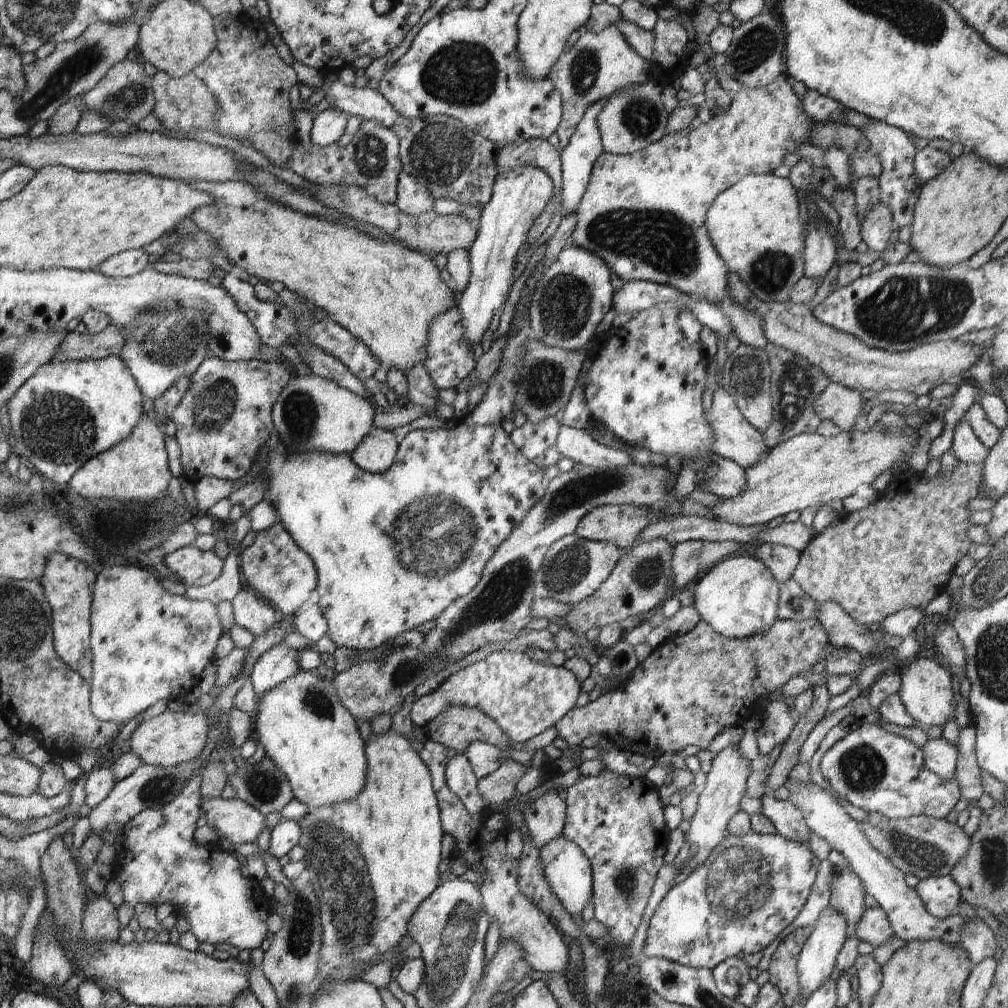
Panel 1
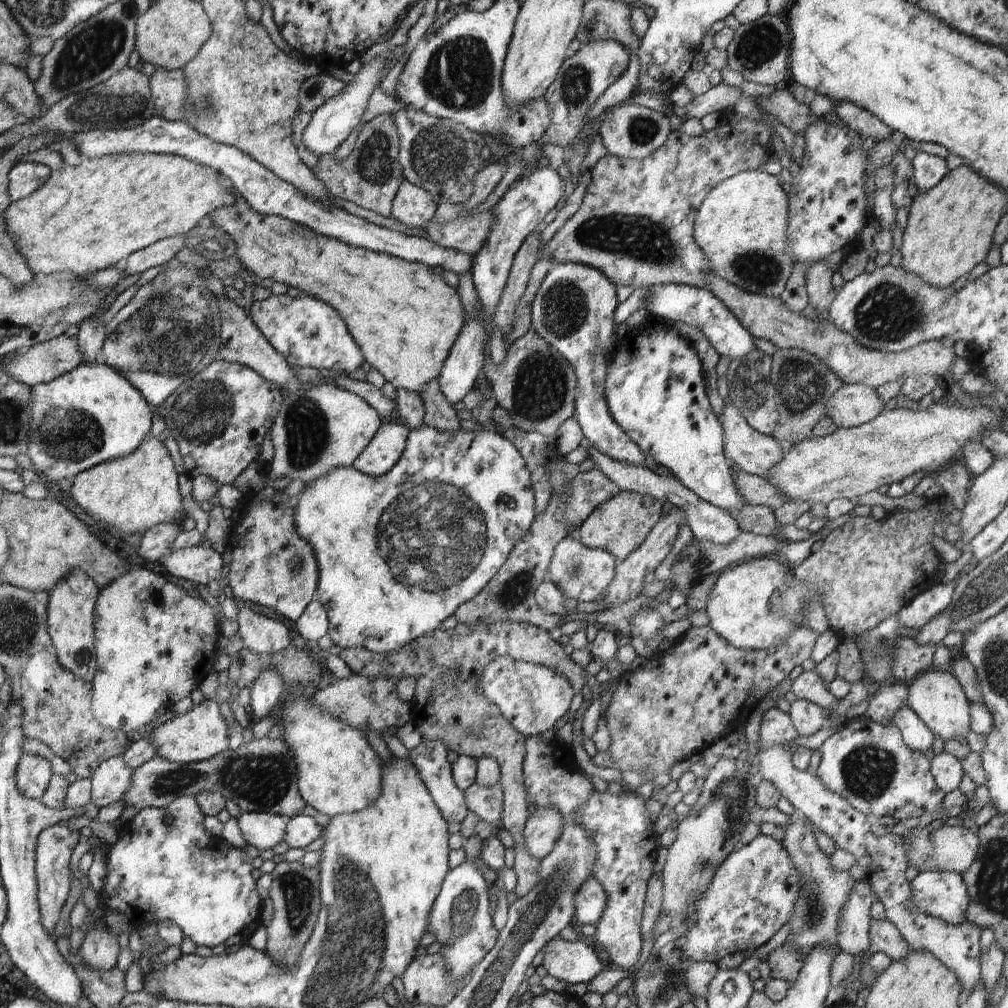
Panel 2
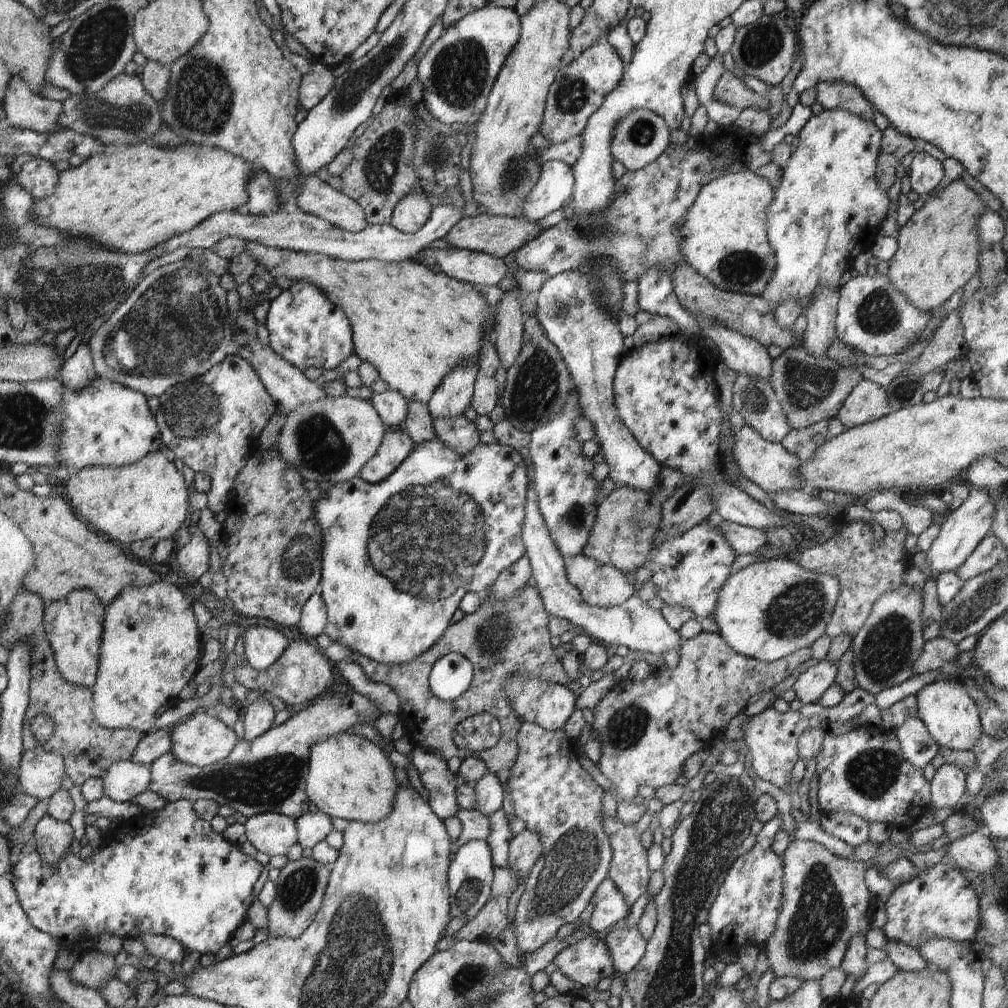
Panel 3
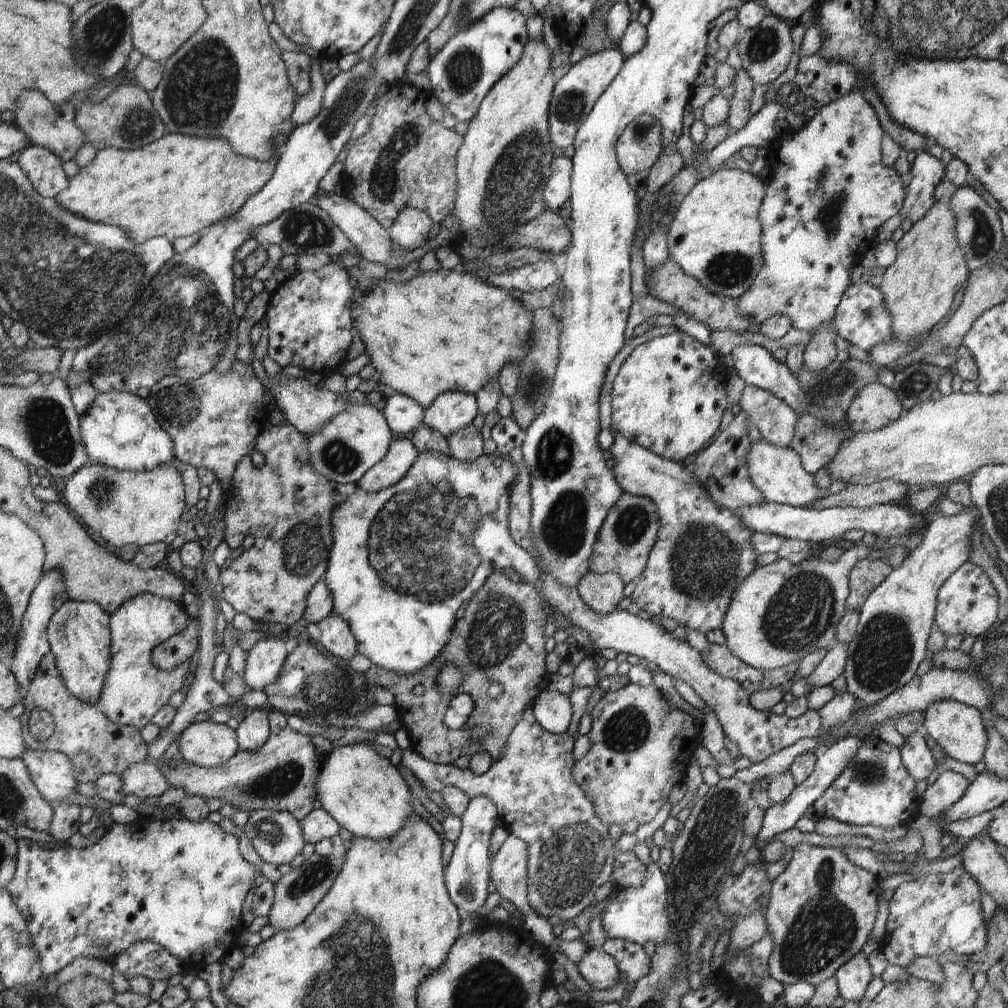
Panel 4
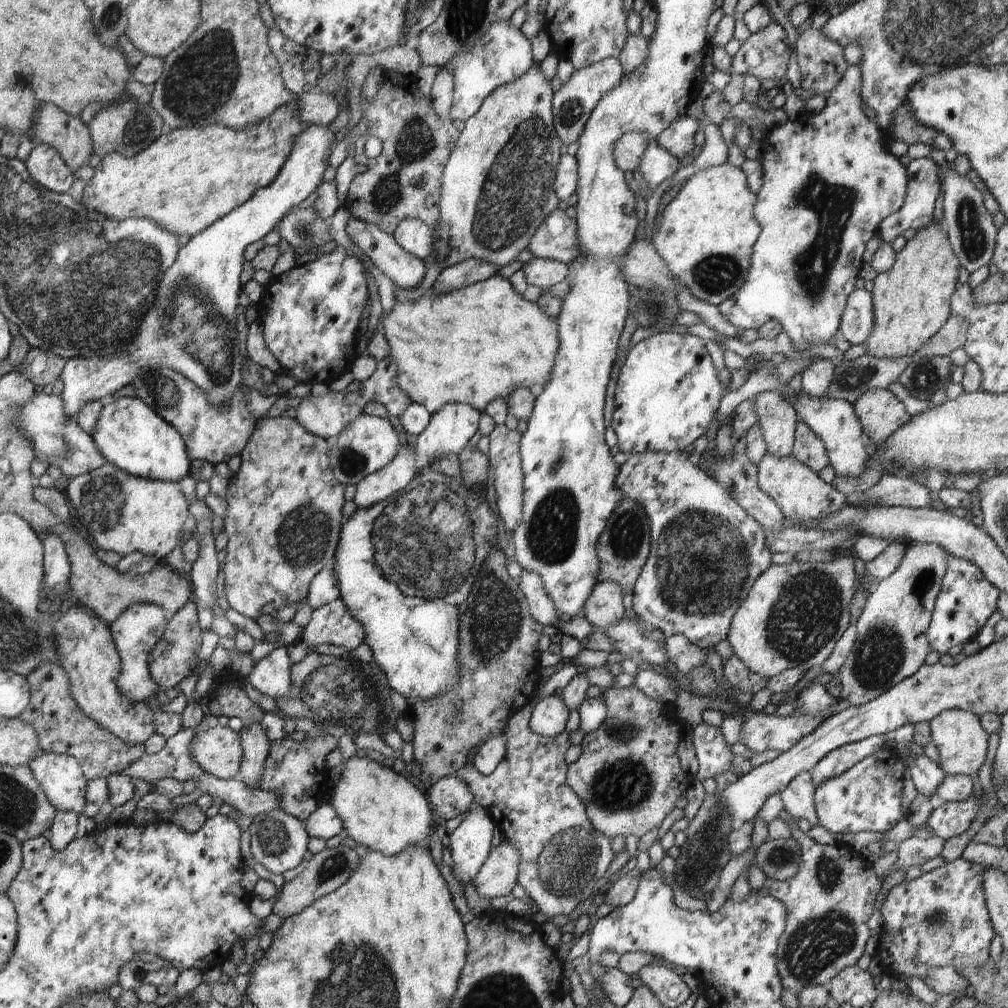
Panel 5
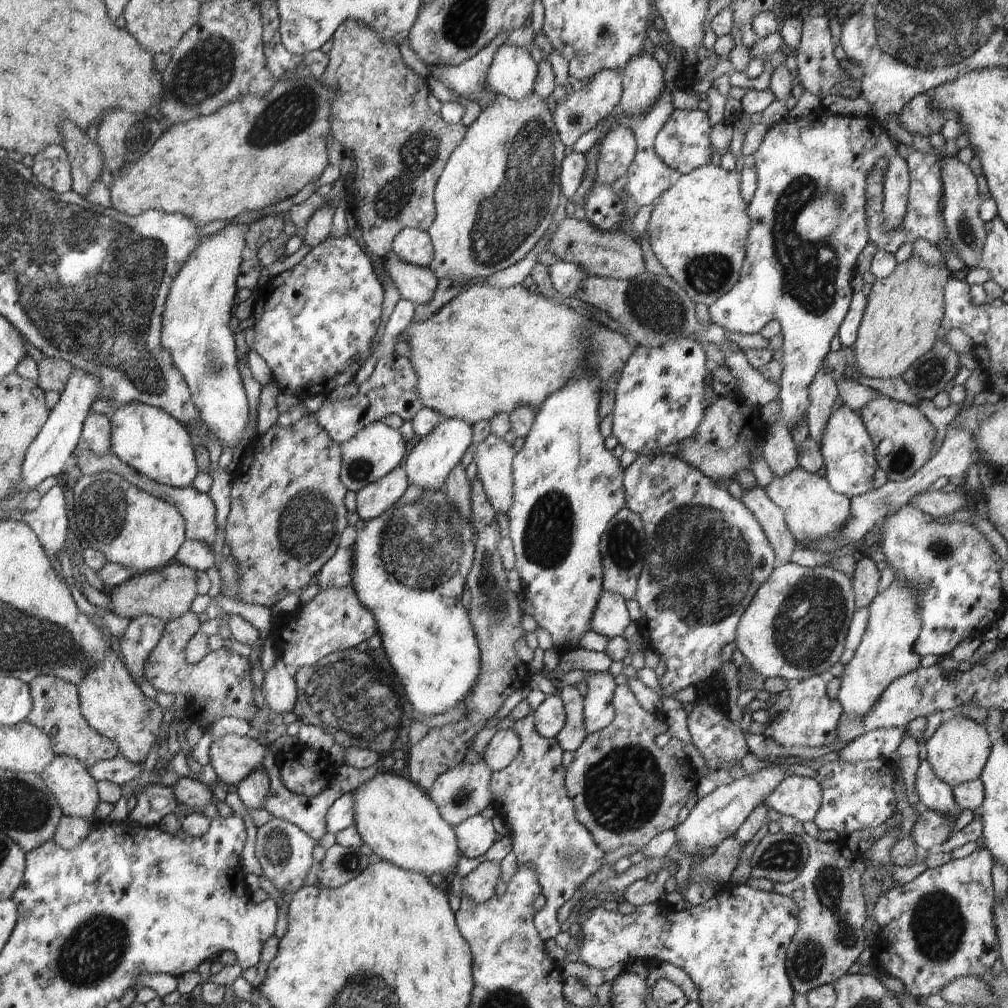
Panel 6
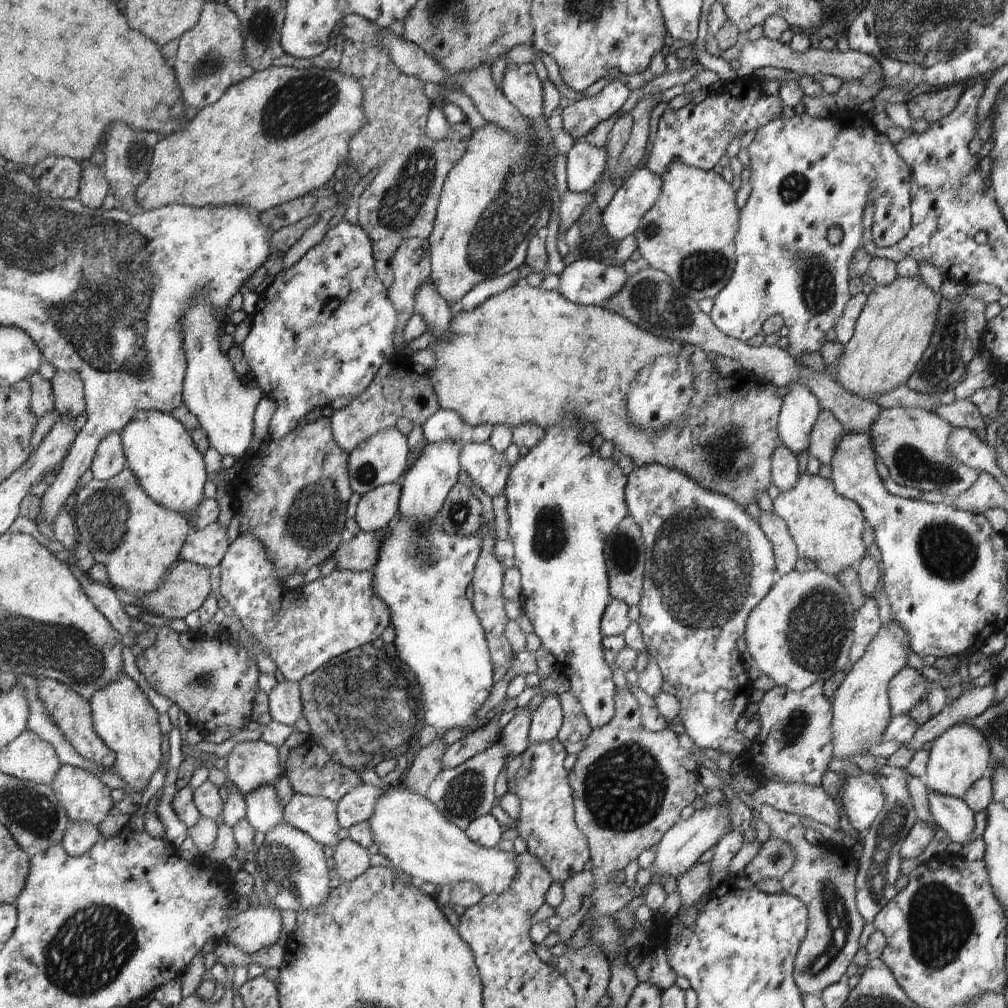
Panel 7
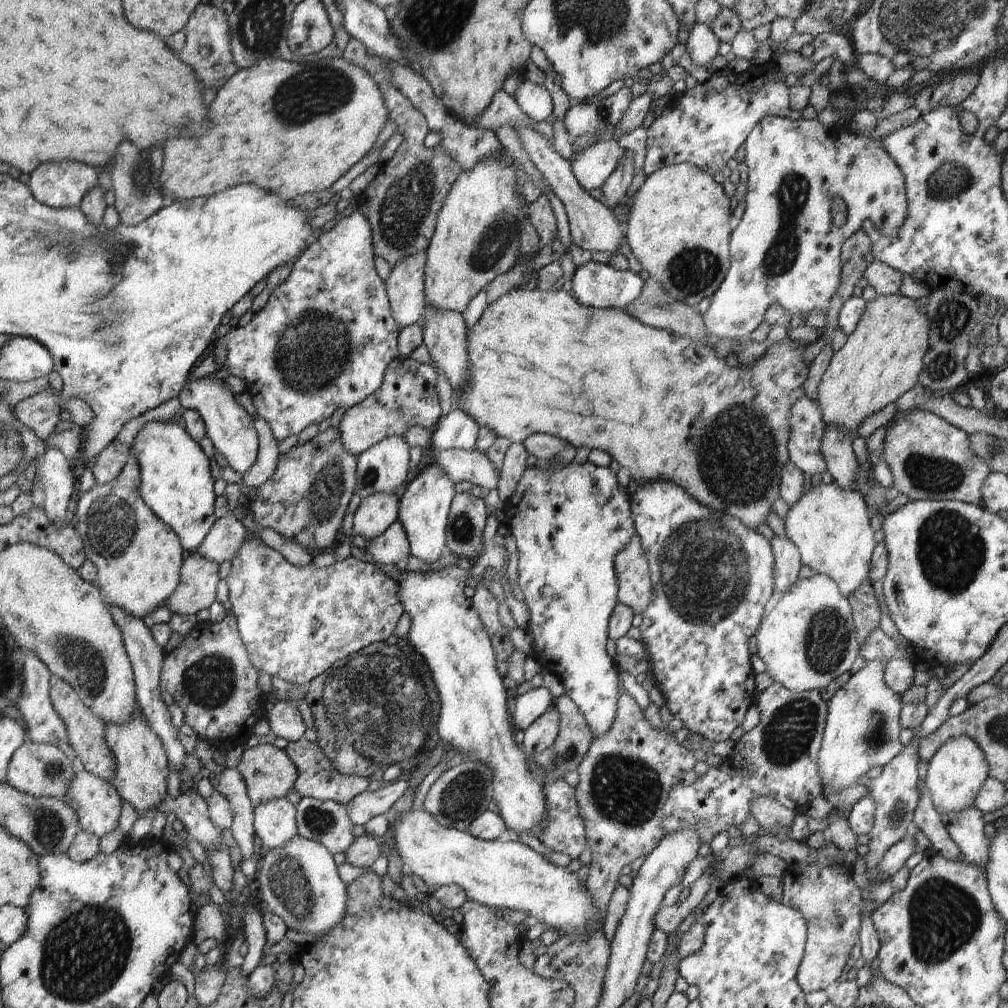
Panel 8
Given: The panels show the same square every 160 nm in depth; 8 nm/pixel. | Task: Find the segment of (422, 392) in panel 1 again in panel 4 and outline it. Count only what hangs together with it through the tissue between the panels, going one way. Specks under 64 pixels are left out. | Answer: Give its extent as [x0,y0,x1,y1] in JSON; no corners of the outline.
[446,423,484,461]

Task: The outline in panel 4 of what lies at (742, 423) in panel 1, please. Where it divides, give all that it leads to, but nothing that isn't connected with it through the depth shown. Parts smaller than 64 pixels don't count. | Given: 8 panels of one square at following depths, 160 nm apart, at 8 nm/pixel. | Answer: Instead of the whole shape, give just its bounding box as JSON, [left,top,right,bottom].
[745,439,828,507]

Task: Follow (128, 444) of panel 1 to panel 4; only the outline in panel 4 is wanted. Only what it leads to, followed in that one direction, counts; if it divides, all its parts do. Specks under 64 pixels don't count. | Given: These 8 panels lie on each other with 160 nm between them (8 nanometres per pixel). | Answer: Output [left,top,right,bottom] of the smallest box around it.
[62,463,188,549]

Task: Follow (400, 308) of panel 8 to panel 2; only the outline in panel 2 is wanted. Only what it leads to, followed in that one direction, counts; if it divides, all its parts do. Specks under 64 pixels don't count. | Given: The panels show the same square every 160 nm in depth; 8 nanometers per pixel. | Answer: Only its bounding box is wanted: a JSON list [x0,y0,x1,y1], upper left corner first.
[391,179,437,227]

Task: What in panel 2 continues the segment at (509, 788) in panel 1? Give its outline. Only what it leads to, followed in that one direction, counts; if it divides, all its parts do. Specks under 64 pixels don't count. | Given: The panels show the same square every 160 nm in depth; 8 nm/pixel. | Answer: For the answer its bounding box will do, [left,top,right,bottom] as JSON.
[463,781,503,830]

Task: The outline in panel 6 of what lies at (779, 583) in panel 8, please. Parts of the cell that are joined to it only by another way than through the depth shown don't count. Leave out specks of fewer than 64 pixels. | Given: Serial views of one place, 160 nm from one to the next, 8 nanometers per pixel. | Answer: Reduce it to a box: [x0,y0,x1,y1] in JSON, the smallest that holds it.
[740,484,798,563]

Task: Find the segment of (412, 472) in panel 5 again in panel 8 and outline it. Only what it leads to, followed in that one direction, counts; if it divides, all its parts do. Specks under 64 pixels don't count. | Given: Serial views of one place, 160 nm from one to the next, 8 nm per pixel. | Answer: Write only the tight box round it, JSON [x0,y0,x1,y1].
[353,493,399,540]

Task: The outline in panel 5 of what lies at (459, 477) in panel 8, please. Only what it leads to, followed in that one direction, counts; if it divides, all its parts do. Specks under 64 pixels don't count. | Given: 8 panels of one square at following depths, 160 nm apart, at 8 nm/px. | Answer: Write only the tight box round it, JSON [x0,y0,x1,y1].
[487,425,524,532]

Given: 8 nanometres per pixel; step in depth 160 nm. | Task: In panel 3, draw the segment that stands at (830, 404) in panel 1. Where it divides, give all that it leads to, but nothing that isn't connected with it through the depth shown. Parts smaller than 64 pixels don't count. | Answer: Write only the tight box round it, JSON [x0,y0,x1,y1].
[837,378,891,429]

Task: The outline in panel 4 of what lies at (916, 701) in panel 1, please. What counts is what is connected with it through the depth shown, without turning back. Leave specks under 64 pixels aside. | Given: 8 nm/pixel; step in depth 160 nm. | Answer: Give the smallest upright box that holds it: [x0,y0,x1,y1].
[923,700,988,765]

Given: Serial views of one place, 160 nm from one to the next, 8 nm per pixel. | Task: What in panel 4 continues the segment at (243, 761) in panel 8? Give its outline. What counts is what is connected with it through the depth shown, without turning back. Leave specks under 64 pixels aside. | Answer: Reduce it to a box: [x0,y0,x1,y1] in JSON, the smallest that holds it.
[177,720,240,768]

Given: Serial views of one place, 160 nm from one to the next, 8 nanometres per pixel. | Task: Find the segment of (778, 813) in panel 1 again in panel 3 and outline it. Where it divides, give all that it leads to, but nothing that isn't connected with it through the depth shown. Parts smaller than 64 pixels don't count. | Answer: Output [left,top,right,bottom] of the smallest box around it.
[763,839,878,981]

